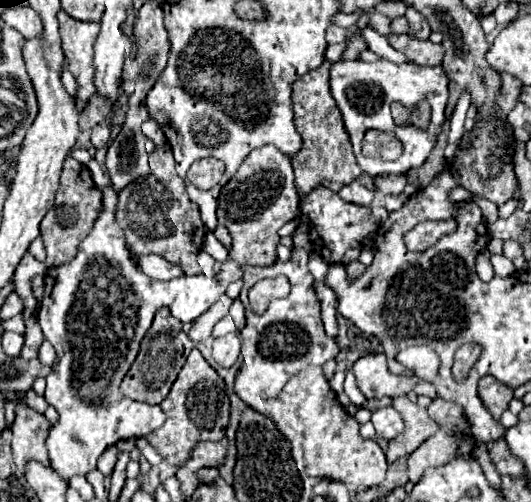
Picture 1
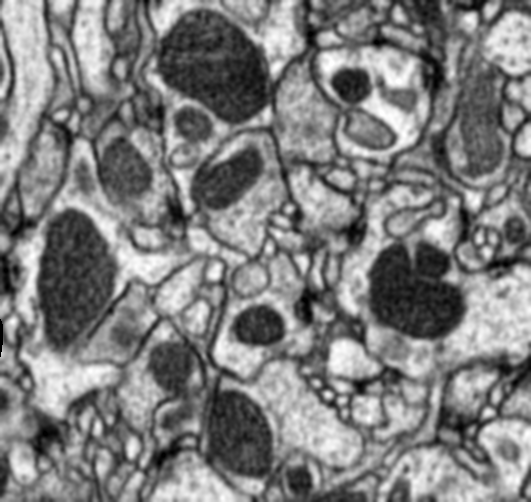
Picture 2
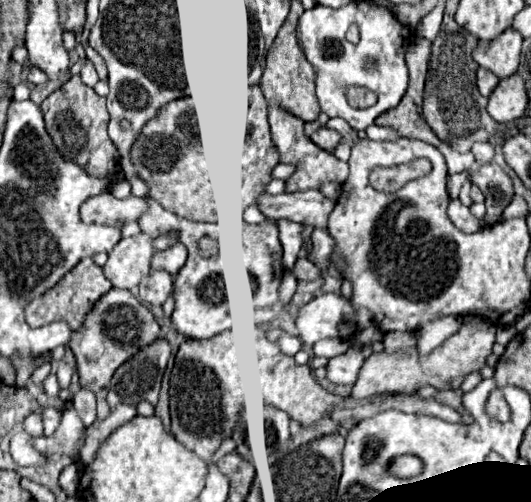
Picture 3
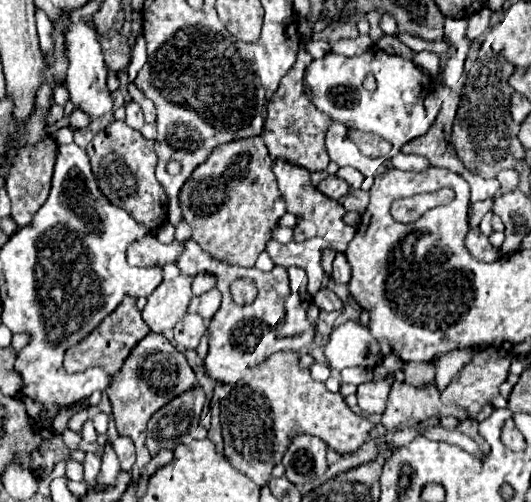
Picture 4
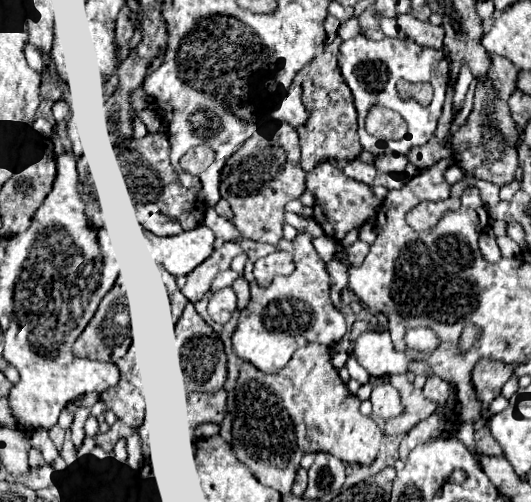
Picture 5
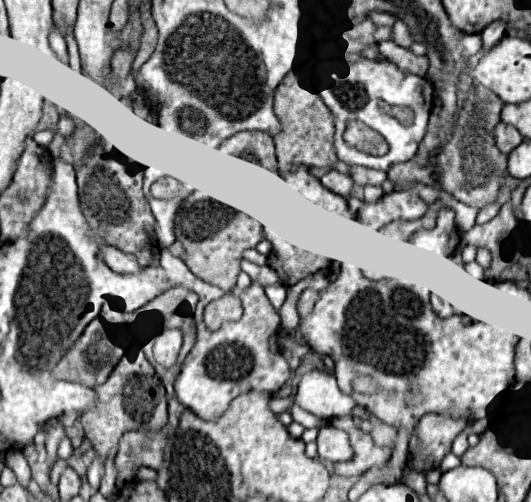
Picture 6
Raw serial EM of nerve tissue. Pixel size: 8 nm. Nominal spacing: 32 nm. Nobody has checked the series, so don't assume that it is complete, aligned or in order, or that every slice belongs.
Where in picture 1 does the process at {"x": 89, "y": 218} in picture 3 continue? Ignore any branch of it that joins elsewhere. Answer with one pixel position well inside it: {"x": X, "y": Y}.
{"x": 157, "y": 267}

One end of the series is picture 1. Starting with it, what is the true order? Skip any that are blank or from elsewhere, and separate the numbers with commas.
1, 5, 6, 2, 4, 3

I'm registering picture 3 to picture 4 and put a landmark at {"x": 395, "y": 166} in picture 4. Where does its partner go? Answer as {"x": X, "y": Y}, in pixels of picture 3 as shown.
{"x": 371, "y": 138}

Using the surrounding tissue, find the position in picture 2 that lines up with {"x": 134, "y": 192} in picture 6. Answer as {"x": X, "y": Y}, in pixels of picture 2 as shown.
{"x": 155, "y": 163}

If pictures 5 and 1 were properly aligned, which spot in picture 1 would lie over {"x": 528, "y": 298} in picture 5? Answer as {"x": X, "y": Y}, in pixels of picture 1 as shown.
{"x": 521, "y": 316}

